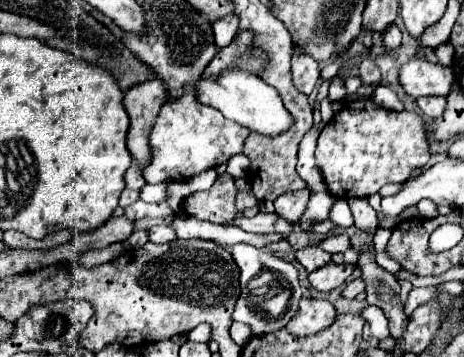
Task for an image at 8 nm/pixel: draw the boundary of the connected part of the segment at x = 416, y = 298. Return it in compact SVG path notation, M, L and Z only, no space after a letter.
M413 287L409 297L407 297L407 303L405 303L405 315L411 315L415 307L419 307L425 301L429 301L433 295L435 295L435 287L425 287L425 289Z

